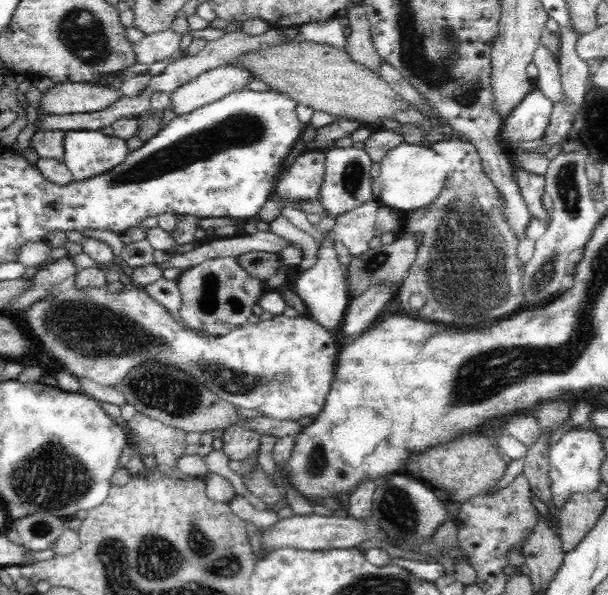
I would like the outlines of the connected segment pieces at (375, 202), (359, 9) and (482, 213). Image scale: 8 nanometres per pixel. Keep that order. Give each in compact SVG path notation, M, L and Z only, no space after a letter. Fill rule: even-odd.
M372 195L368 202L335 220L331 230L333 237L348 248L352 257L369 250L368 245L374 237L376 210L380 205L380 200Z
M360 2L354 3L354 5L354 8L347 13L352 34L347 37L350 44L344 49L353 60L376 71L376 68L382 64L382 58L372 45L369 18Z
M451 139L431 144L431 149L441 154L450 164L444 188L435 200L406 214L405 230L420 234L420 246L416 258L401 283L398 298L402 312L414 318L425 318L429 321L448 322L457 328L468 326L480 327L484 322L502 319L521 310L525 304L521 280L524 262L517 255L519 239L509 227L503 213L500 191L484 172L481 158L476 147L467 139ZM421 295L424 304L420 309L410 306L410 296Z

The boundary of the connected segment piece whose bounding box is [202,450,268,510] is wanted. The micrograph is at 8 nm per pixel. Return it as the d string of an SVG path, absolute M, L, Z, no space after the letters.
M212 450L208 455L203 456L202 460L209 473L223 477L234 488L237 495L244 497L256 509L265 510L268 508L266 503L262 502L259 498L256 498L254 494L246 490L242 477L230 469L229 459L224 455L222 450Z

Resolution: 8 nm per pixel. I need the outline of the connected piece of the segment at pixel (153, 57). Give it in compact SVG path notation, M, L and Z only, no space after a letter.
M171 29L145 36L133 44L136 62L150 66L154 62L170 61L171 56L178 51L181 37Z

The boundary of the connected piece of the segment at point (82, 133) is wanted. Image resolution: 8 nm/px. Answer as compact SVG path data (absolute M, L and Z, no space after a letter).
M73 130L64 137L63 163L72 172L74 180L86 181L96 174L106 173L107 170L118 166L128 156L127 142L114 135L106 135L98 130Z

